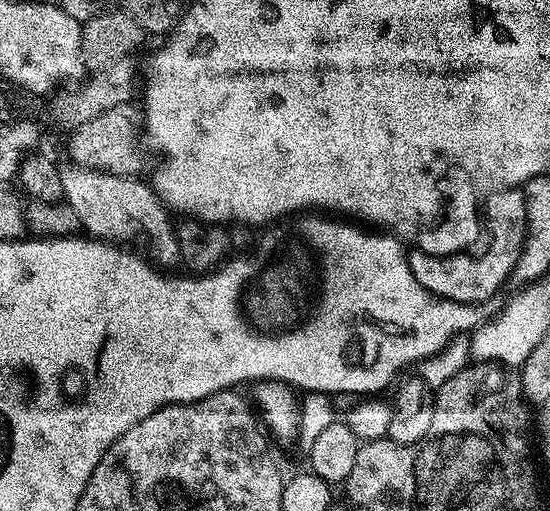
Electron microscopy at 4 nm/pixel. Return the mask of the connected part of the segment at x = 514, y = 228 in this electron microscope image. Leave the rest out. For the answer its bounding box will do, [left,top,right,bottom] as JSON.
[408,188,528,303]

